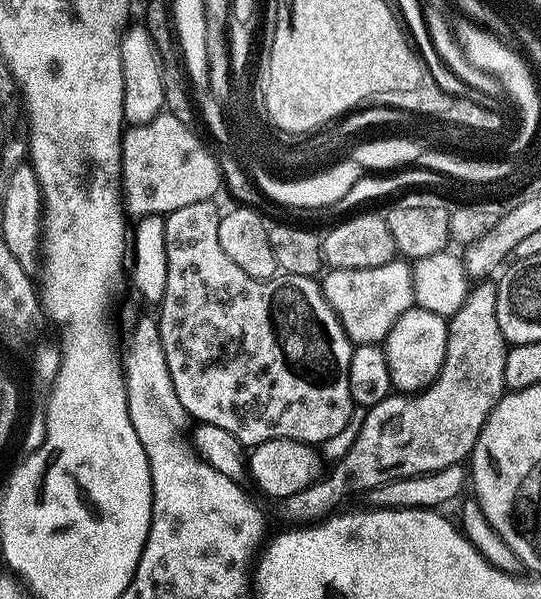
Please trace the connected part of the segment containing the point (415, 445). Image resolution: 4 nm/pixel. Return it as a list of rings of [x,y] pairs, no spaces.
[[[489,279],[476,284],[470,290],[463,307],[453,317],[448,318],[447,324],[447,351],[437,378],[419,393],[397,391],[384,397],[378,405],[368,406],[365,409],[363,427],[359,427],[359,435],[355,435],[355,443],[351,443],[347,455],[340,457],[334,464],[337,466],[334,467],[333,474],[326,481],[310,484],[300,493],[287,498],[291,516],[307,519],[306,521],[324,518],[330,511],[338,508],[337,497],[351,492],[352,489],[368,491],[395,479],[413,477],[416,473],[434,473],[443,467],[462,464],[472,454],[479,439],[479,431],[483,431],[483,423],[487,423],[491,411],[506,392],[504,367],[507,342],[503,331],[499,331],[496,284]]]

